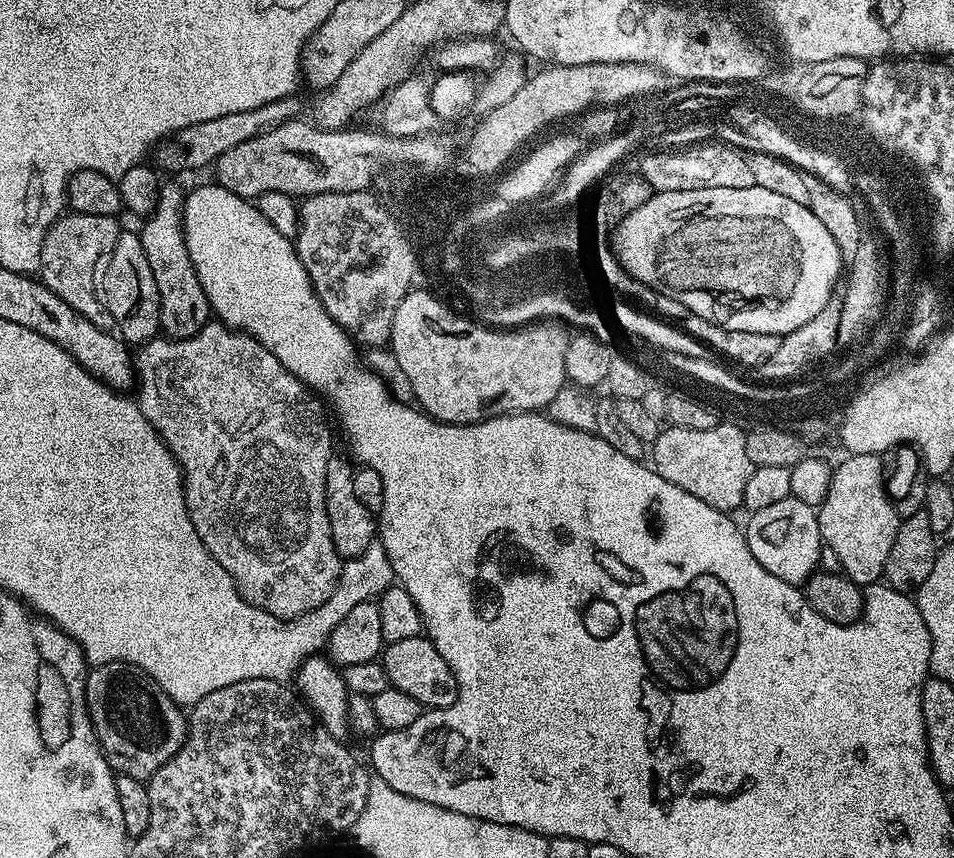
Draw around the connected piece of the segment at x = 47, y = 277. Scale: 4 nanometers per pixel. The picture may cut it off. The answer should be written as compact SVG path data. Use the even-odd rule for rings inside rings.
M81 212L64 214L44 235L40 246L39 279L50 291L58 294L62 302L99 328L113 327L110 310L104 305L104 275L110 254L114 254L114 242L118 242L122 231L120 222L114 216Z

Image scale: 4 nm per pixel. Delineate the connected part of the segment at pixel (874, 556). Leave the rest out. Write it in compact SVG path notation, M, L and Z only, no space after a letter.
M848 454L840 465L832 469L832 481L825 501L818 507L820 518L820 539L823 547L836 555L841 564L843 575L849 576L855 584L867 586L877 583L884 575L886 558L890 558L890 546L894 546L894 538L898 534L901 517L897 516L894 506L888 501L888 492L884 489L886 464L879 455Z

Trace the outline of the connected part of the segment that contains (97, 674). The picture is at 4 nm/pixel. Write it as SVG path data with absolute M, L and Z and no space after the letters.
M126 662L97 664L84 682L84 697L106 762L113 773L149 781L188 737L188 717L145 672Z

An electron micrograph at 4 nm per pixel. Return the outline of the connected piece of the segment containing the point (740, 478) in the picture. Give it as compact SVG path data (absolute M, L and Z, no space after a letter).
M718 422L710 430L686 430L685 428L674 428L671 426L665 427L658 434L658 438L653 440L650 445L650 456L652 452L652 460L650 459L651 467L655 468L657 474L662 478L666 478L666 482L674 482L674 486L678 486L678 490L686 490L686 494L694 494L694 498L698 498L702 502L706 502L706 506L716 508L719 512L735 513L735 508L738 509L744 503L744 495L746 494L746 482L750 482L750 474L753 470L753 464L750 462L750 457L746 454L746 432L742 427L739 428L736 424L724 424Z

